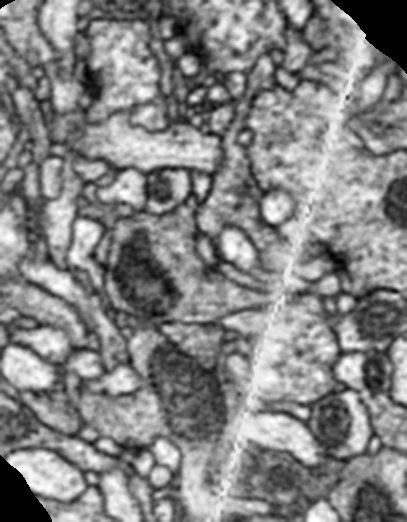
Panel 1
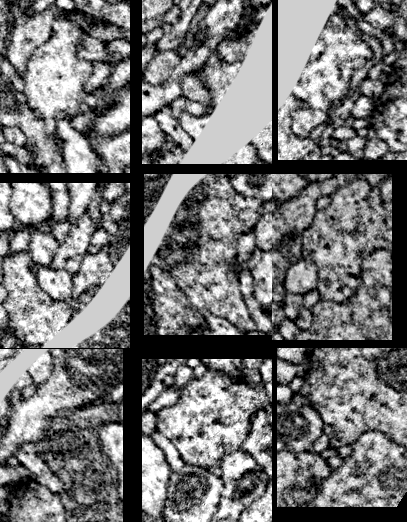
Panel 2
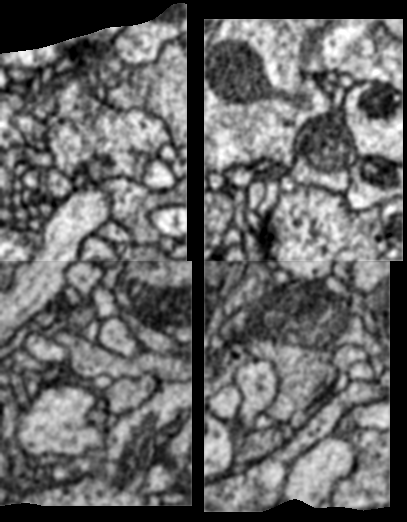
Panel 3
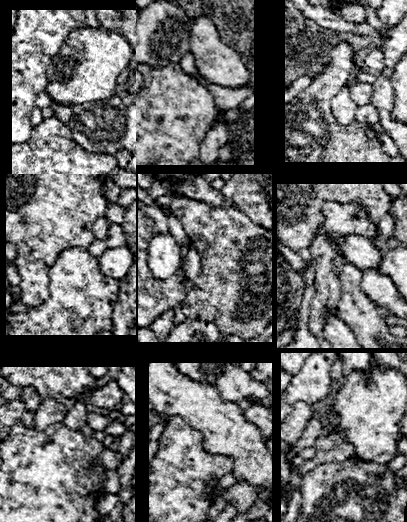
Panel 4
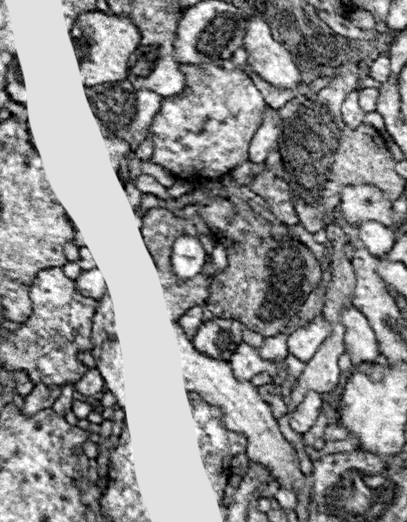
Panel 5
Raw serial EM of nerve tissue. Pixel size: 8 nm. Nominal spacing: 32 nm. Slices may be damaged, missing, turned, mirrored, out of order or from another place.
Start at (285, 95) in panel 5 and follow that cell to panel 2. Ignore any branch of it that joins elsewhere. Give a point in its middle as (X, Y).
(147, 421)

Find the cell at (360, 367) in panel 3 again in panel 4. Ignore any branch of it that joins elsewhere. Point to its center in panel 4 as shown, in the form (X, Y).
(361, 94)

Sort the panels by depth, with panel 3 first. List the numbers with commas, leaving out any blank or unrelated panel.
3, 5, 4, 1, 2

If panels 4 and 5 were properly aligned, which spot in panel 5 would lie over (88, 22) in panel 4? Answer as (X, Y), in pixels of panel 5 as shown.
(98, 4)

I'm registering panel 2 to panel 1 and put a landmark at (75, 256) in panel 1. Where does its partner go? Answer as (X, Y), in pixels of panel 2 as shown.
(111, 151)

